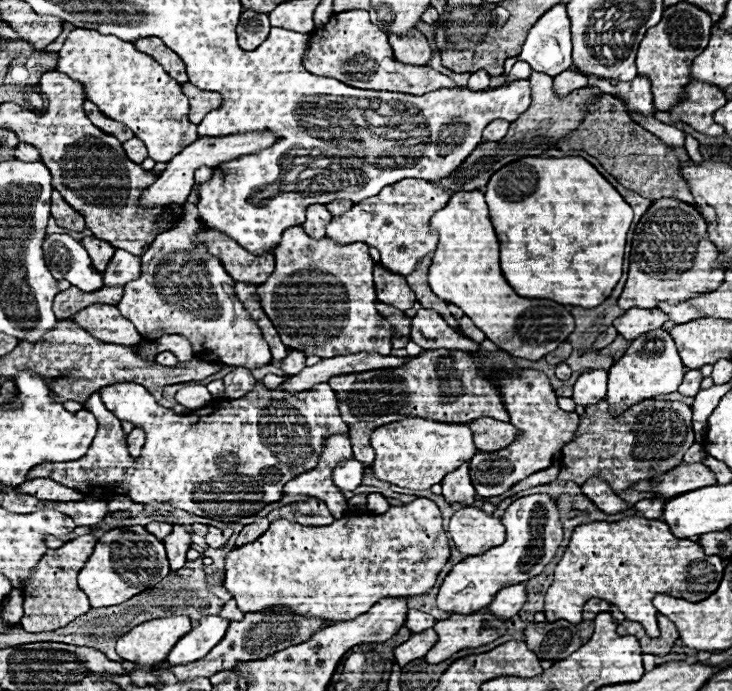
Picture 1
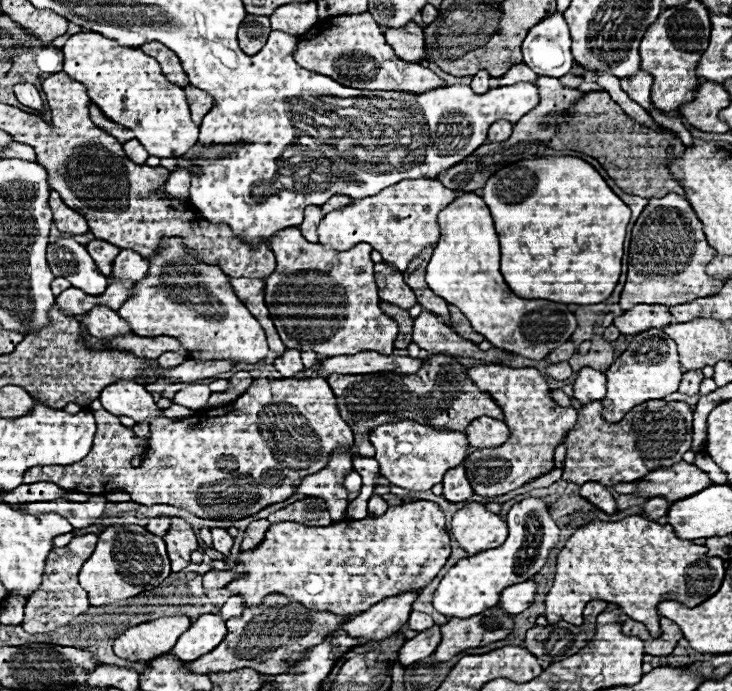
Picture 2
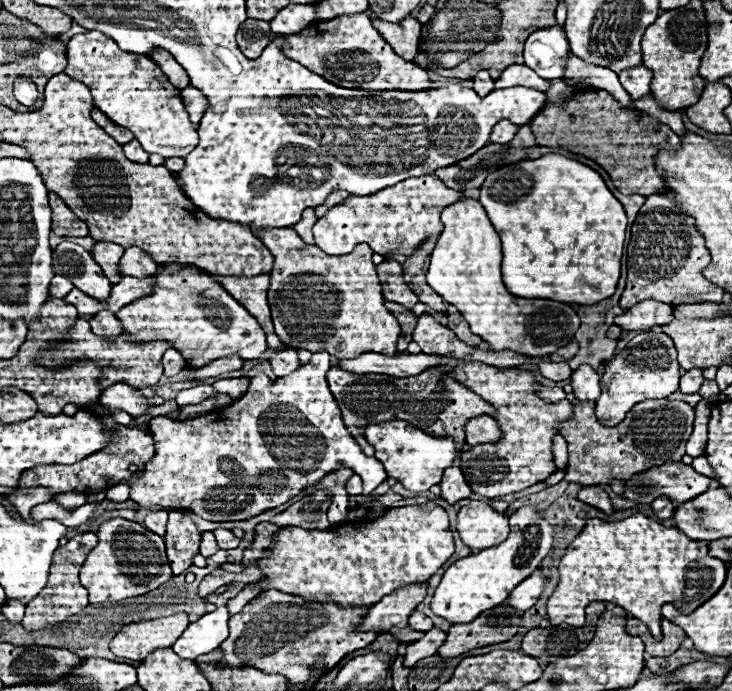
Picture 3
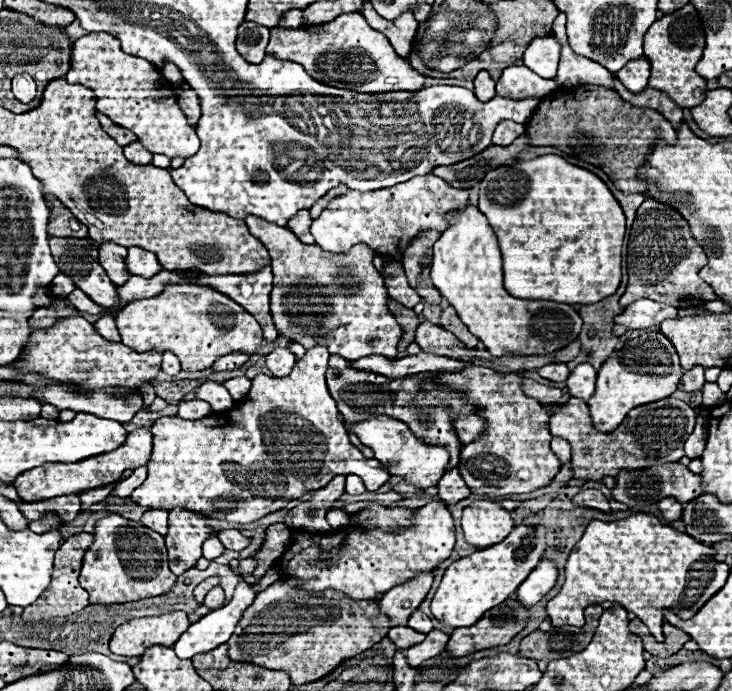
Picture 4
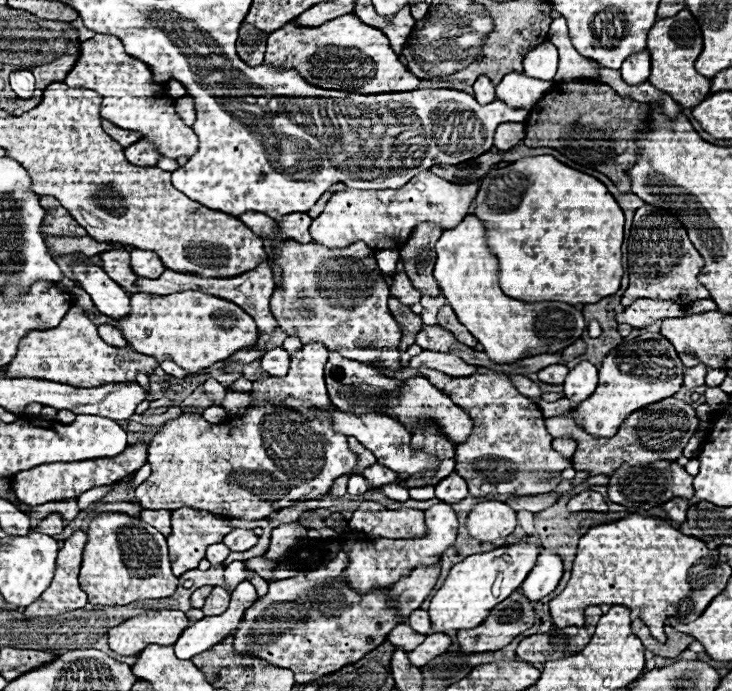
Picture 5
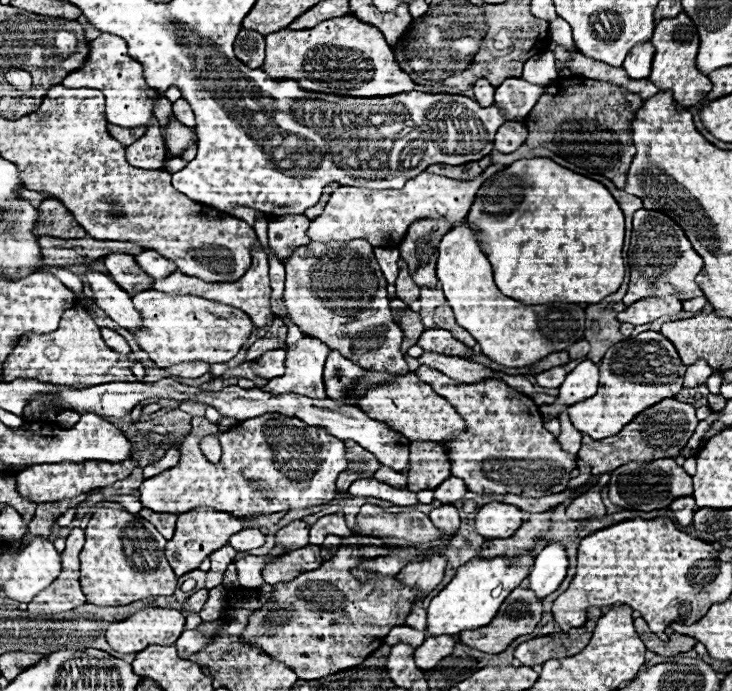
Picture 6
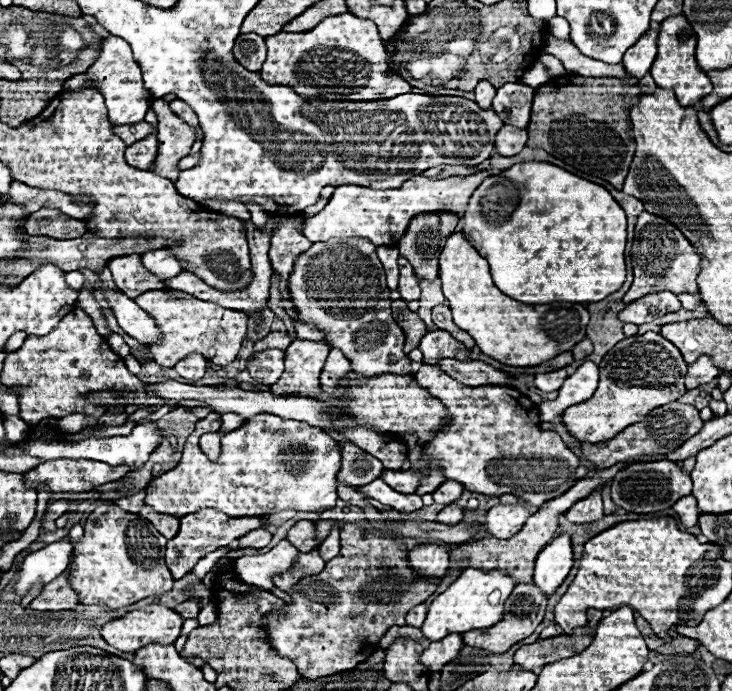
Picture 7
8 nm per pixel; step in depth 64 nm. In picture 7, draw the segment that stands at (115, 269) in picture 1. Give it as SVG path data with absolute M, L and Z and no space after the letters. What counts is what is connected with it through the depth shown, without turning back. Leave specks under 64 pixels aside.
M154 250L148 254L142 254L142 262L144 266L148 266L148 270L152 270L158 278L164 278L164 280L184 272L184 262L180 262L180 258L176 258L170 250Z

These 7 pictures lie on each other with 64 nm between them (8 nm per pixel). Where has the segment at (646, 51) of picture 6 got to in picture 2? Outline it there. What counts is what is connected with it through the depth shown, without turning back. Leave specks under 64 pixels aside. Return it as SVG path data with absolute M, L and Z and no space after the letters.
M638 70L636 74L628 76L628 78L620 78L620 86L622 90L634 100L638 102L642 108L650 108L650 86L652 86L652 76L644 70Z

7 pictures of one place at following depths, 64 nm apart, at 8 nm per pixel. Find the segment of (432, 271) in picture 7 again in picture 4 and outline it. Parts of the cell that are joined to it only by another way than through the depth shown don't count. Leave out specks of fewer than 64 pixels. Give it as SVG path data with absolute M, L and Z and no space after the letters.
M422 230L418 238L404 250L402 264L408 276L410 286L430 304L438 304L442 300L440 292L434 288L430 280L430 266L432 266L432 246L440 238L438 230Z

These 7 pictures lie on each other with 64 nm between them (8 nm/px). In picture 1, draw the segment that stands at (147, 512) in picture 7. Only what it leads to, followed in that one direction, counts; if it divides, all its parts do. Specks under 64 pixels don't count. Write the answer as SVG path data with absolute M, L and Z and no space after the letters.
M152 522L152 524L148 524L146 526L146 530L150 532L150 534L154 534L156 538L164 538L164 536L168 536L170 534L170 530L172 530L172 524L166 524L166 522Z

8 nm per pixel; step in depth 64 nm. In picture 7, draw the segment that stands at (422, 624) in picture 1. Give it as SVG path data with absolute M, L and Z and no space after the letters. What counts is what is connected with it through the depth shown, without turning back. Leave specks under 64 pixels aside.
M418 604L418 606L414 606L414 608L406 614L406 624L408 624L408 626L416 626L416 628L420 628L420 626L424 624L426 612L428 612L428 606L426 606L426 604Z

